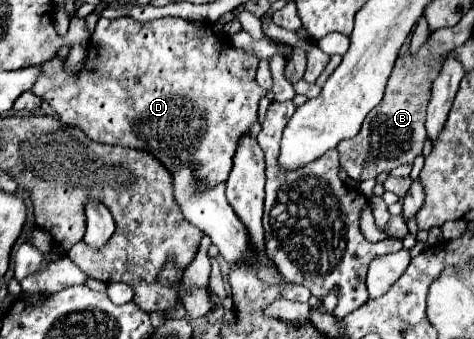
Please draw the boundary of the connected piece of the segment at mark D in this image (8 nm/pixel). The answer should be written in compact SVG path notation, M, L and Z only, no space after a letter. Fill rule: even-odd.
M121 16L121 18L99 18L89 48L87 48L87 60L81 72L71 74L63 70L63 58L55 58L51 62L43 64L43 74L39 76L39 82L35 82L35 86L31 88L31 92L35 92L39 98L45 98L51 108L59 114L61 122L81 128L89 138L103 142L103 144L119 144L119 146L129 146L129 148L139 148L139 150L147 150L149 154L155 154L155 158L159 158L169 170L171 166L175 166L175 162L191 162L191 166L195 166L195 170L199 170L199 178L203 178L203 182L211 182L211 186L215 186L217 182L223 182L229 178L231 166L233 166L233 154L237 150L239 140L251 132L253 124L257 122L257 106L259 100L265 96L265 90L255 82L255 72L257 72L257 64L259 60L253 58L251 54L243 52L243 50L235 50L229 44L227 36L215 36L213 26L203 24L203 22L191 22L191 20L183 20L183 18L159 18L159 20L151 20L151 22L139 22L131 16Z

